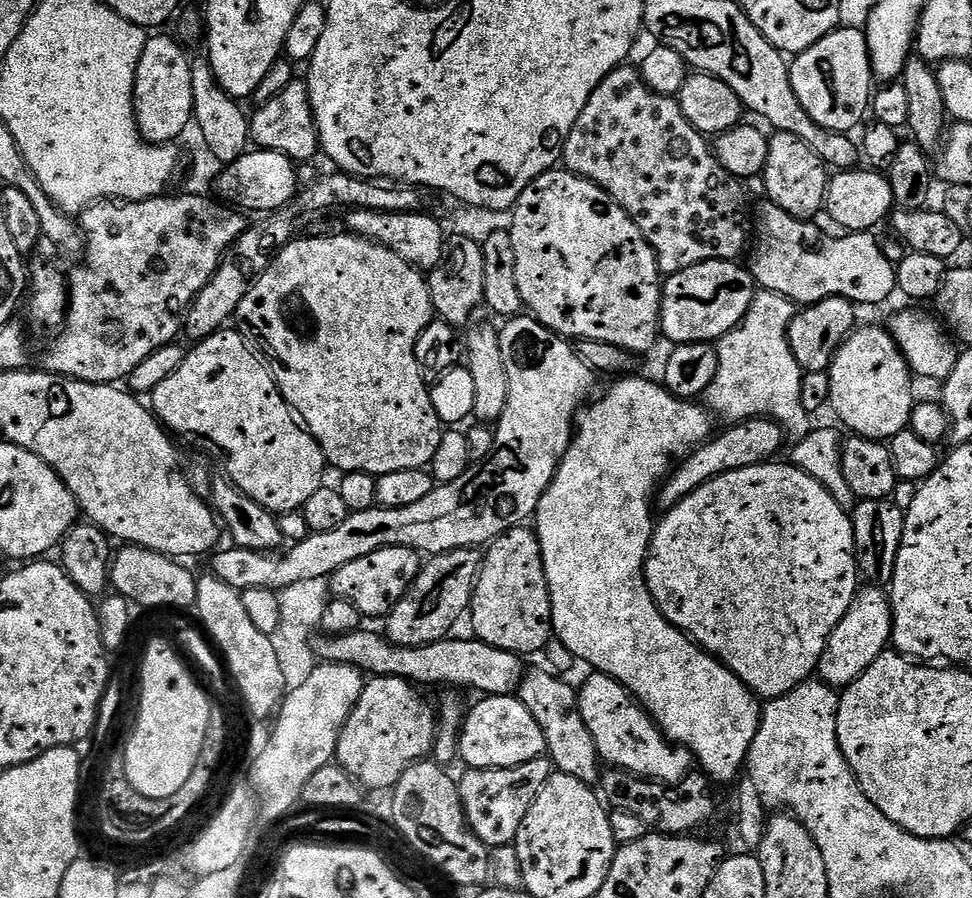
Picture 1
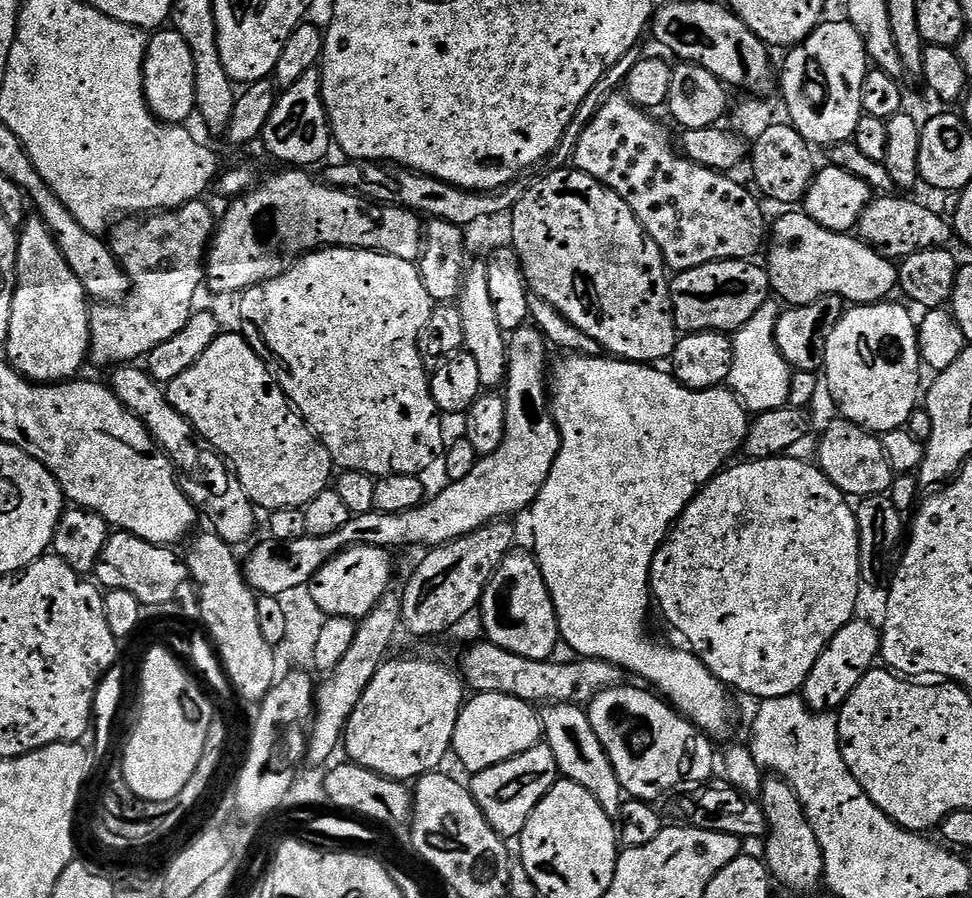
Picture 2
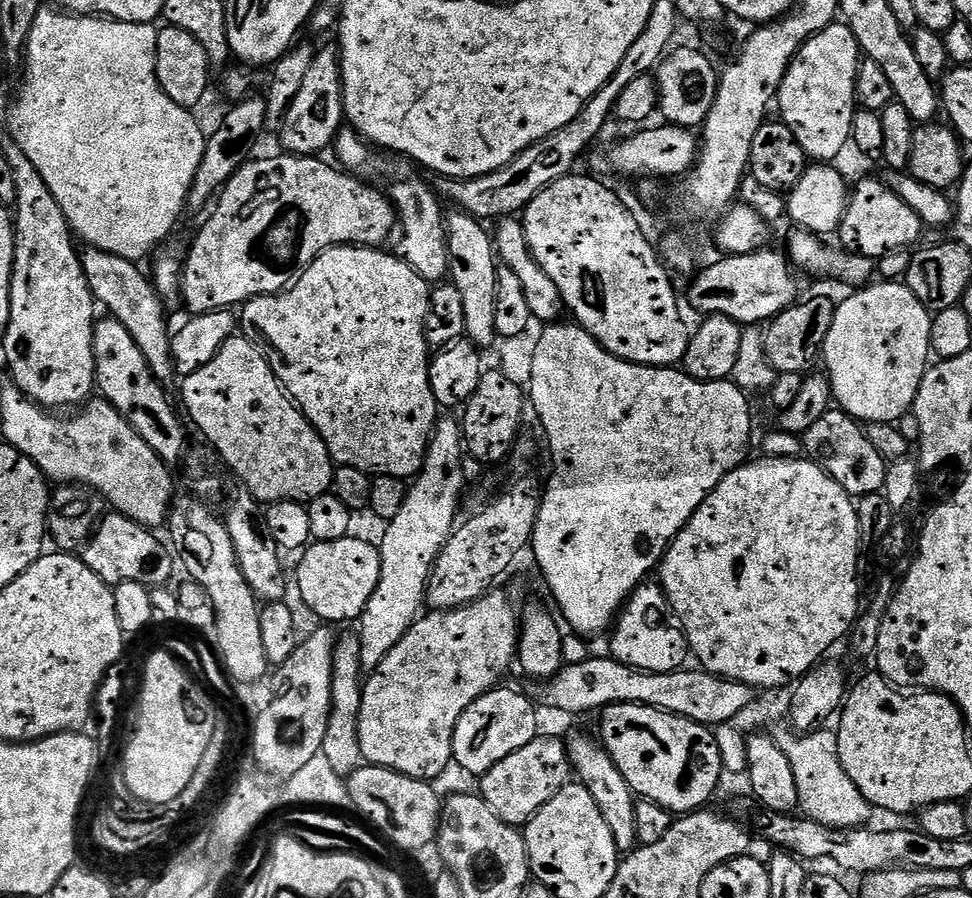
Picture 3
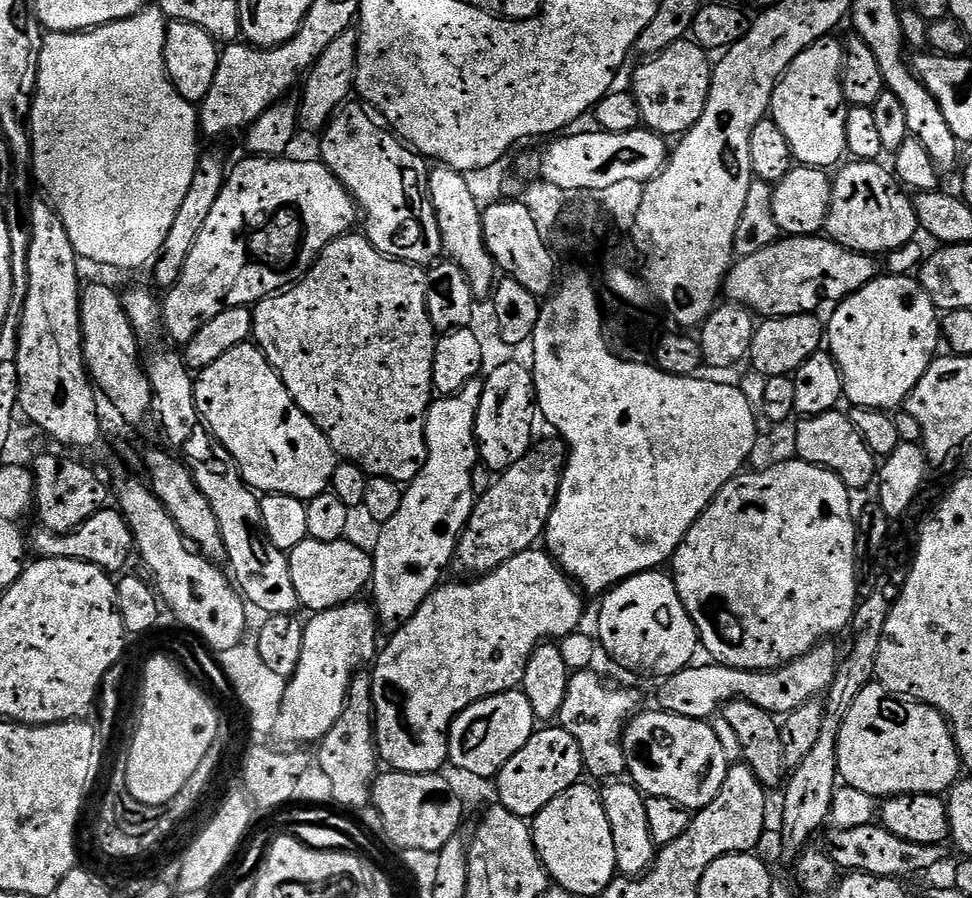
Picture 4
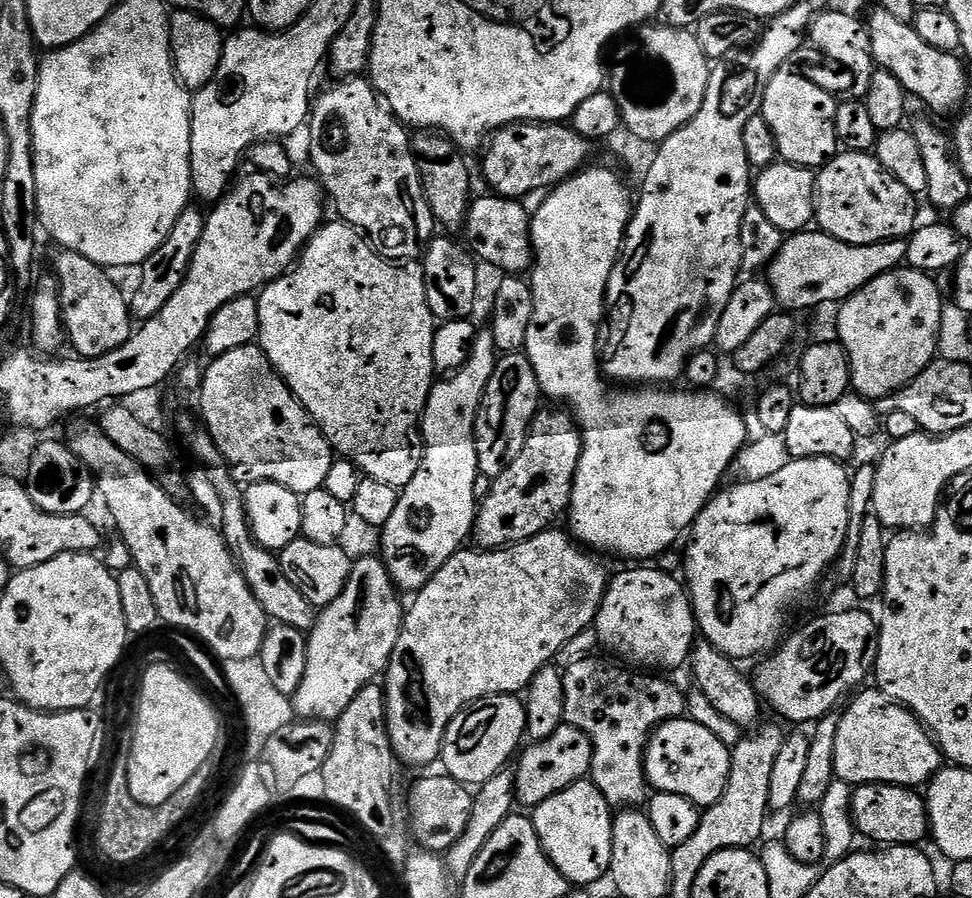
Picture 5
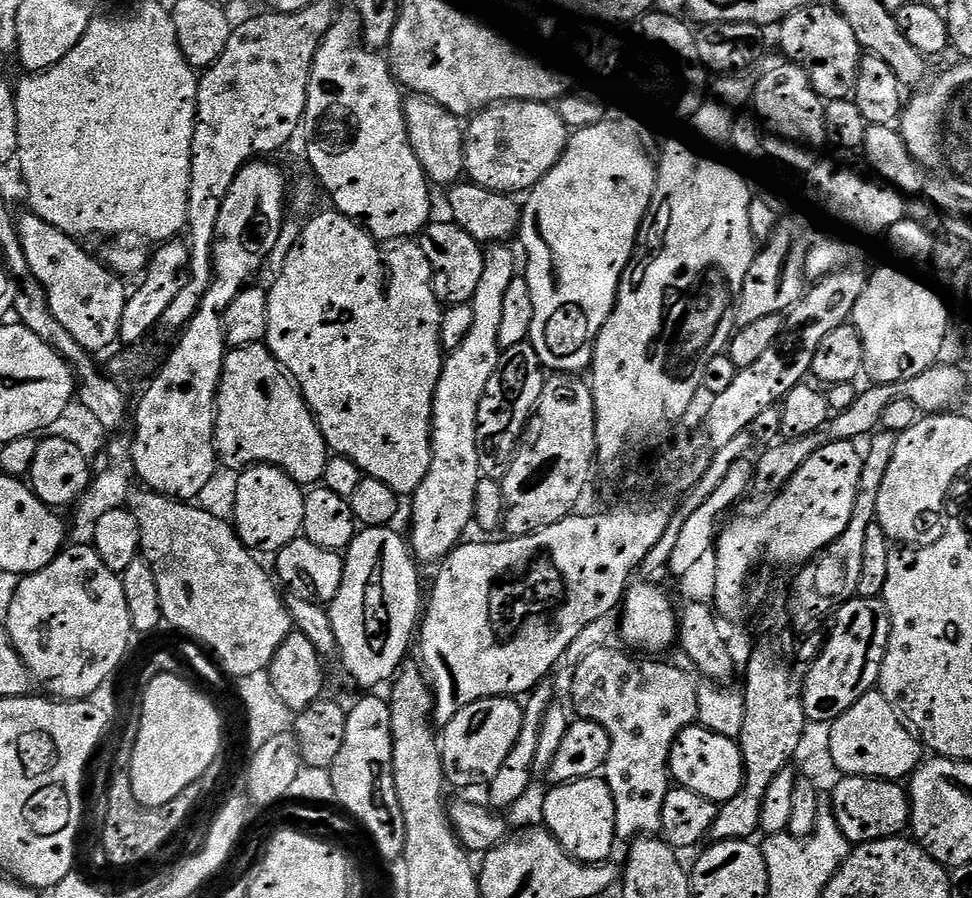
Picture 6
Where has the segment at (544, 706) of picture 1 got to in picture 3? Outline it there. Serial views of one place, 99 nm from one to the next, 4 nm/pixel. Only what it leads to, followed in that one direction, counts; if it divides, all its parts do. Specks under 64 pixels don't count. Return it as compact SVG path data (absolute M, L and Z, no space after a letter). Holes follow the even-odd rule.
M572 732L566 736L568 762L575 779L586 790L590 790L590 798L594 798L598 810L602 810L602 818L606 818L606 826L610 826L610 834L614 834L617 853L627 854L637 847L634 830L634 806L637 797L626 778L622 778L622 770L614 766L608 751L593 737L592 740L584 732Z

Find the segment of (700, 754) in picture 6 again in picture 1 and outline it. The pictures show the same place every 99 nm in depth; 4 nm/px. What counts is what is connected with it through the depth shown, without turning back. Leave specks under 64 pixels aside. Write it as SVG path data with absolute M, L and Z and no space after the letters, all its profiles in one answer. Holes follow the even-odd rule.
M593 671L591 675L584 685L579 685L578 699L582 722L586 722L590 738L594 738L601 761L613 769L665 786L687 781L688 771L694 768L692 753L687 748L673 746L655 720L644 711L640 701L618 681L603 672Z

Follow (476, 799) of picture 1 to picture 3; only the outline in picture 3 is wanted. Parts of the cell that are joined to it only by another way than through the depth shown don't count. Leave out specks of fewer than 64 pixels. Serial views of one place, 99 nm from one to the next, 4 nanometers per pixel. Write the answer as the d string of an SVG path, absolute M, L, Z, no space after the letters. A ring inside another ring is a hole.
M538 734L529 744L522 746L522 750L514 750L514 754L502 758L502 762L498 762L489 772L483 773L479 780L478 792L483 796L486 806L490 806L490 810L494 810L494 814L498 814L502 822L523 826L534 818L534 814L538 814L542 806L546 806L546 802L550 802L550 798L554 798L554 794L558 794L558 790L562 790L564 785L569 783L570 765L567 743L561 737L559 740L556 736Z

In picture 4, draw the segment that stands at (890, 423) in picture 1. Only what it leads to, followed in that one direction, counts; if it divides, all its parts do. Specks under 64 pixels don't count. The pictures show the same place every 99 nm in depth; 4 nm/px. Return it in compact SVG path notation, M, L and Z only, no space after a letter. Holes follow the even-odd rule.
M877 275L862 290L846 296L835 305L832 317L826 320L826 348L836 360L843 380L843 395L849 405L857 408L882 408L896 410L907 401L908 396L918 386L922 374L937 359L936 347L942 344L942 320L938 309L926 294L915 275Z

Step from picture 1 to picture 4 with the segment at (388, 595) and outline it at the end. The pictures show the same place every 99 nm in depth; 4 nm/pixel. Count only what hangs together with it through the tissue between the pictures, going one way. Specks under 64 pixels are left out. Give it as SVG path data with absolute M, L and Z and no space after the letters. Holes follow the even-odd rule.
M311 538L298 542L298 546L294 546L294 550L288 553L288 565L290 566L290 578L294 582L294 590L298 590L298 598L300 599L301 605L306 609L309 608L309 613L315 614L318 612L325 612L331 608L337 608L343 604L351 604L357 599L356 596L360 591L367 589L372 582L372 558L367 551L363 552L356 544L351 544L351 539L345 538L343 540L335 540L334 542L318 542Z

